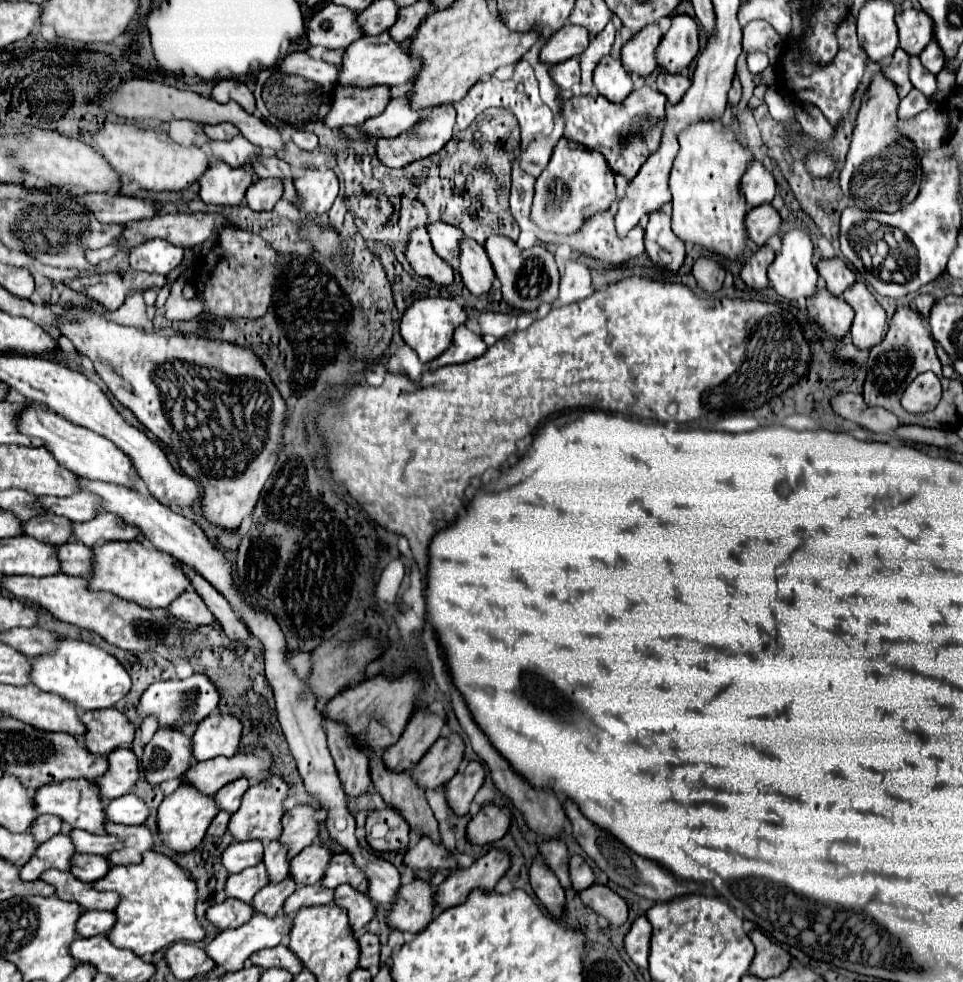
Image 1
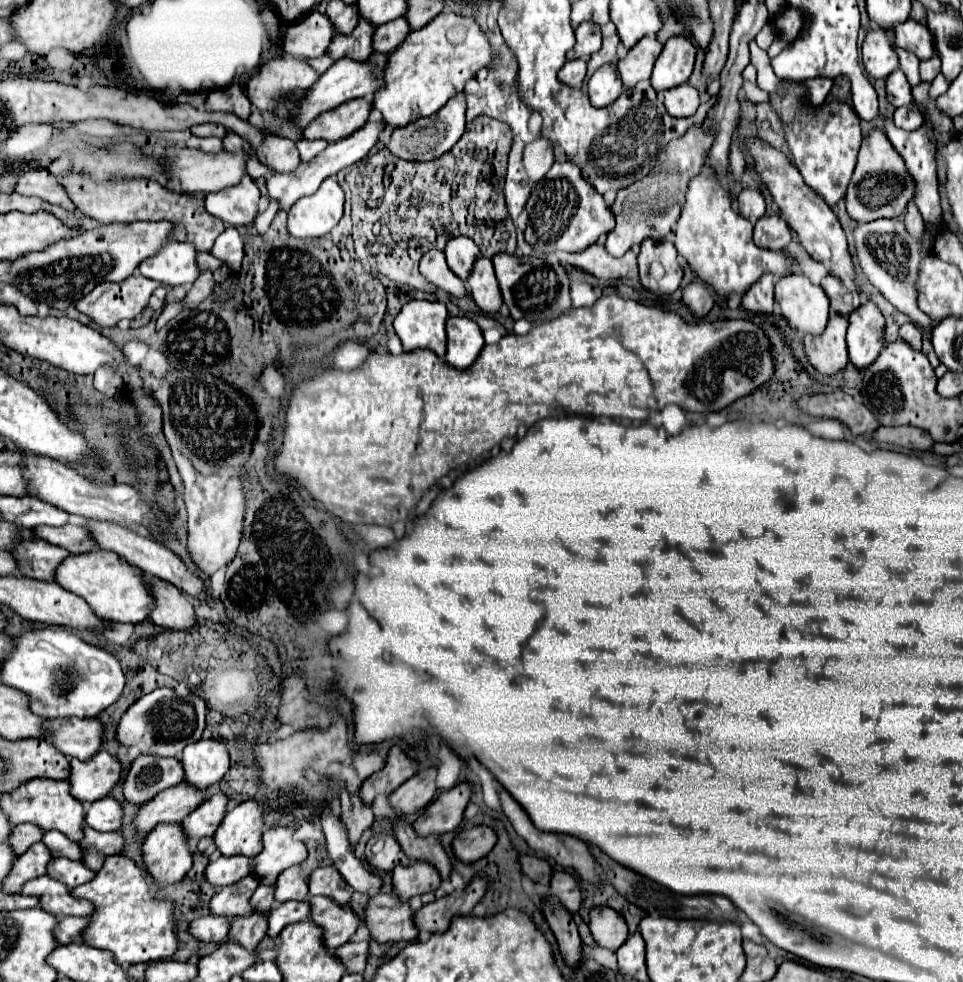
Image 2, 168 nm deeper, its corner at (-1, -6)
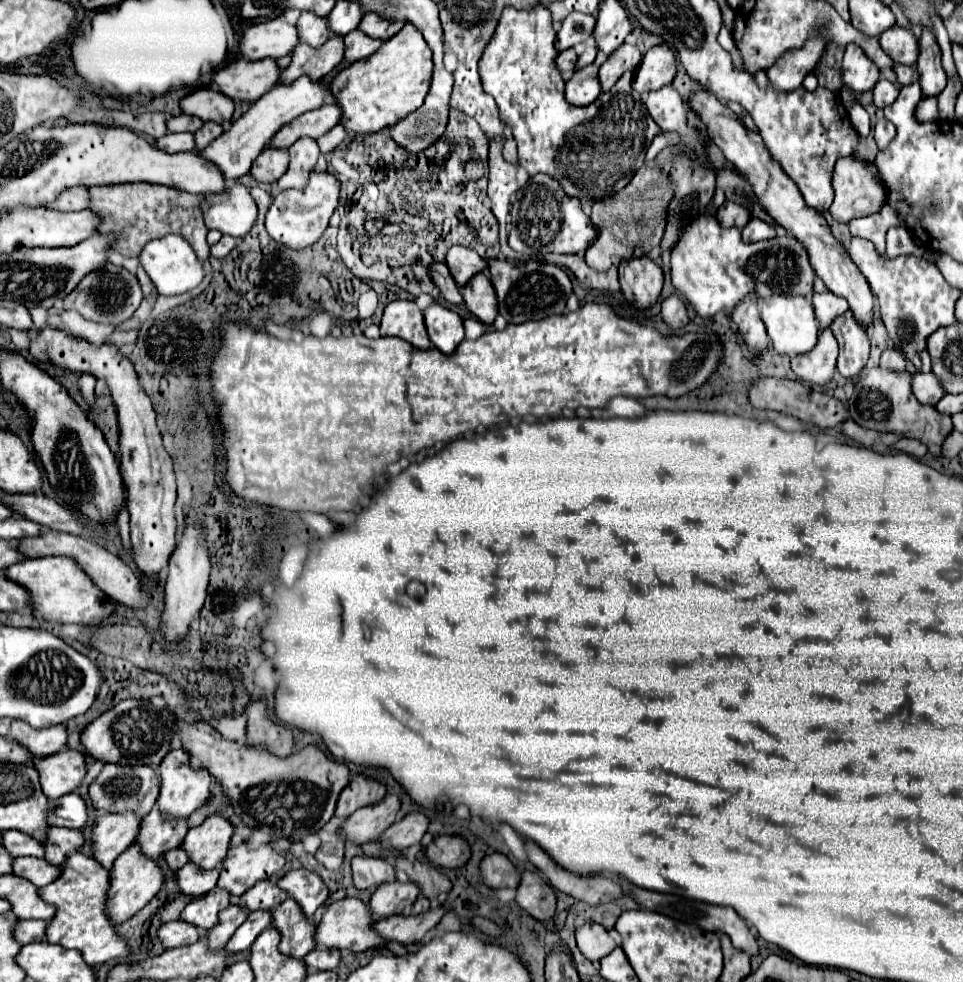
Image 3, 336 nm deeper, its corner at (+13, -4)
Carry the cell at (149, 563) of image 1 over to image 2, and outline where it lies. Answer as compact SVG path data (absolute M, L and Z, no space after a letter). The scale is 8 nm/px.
M94 550L76 556L70 554L56 568L54 582L76 596L82 596L100 620L138 624L146 620L150 606L154 606L154 600L150 596L150 590L146 590L146 582L142 580L142 576L144 576L142 570L122 562L120 556L114 556L112 552Z

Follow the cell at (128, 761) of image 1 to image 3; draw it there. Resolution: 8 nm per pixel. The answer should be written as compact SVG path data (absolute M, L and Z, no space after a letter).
M60 750L46 758L34 758L44 794L54 800L68 792L76 792L86 778L86 760L82 752Z

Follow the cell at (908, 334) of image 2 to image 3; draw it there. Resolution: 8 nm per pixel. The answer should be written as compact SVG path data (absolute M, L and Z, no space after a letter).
M888 348L888 350L882 352L880 366L890 368L890 370L904 370L906 358L904 358L904 354L902 354L898 348Z

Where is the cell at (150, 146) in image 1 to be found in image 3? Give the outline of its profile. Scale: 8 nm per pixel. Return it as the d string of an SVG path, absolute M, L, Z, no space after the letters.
M306 74L296 78L292 84L278 84L268 94L264 94L260 100L256 100L250 106L250 110L232 124L232 128L228 132L224 132L220 138L216 138L216 142L206 146L204 150L198 150L196 154L200 154L202 158L206 158L214 166L218 166L220 172L224 174L226 182L238 180L240 176L250 172L250 166L256 160L256 156L266 148L270 138L282 126L286 126L288 122L292 122L294 118L298 118L300 114L304 114L308 110L316 110L318 106L324 106L328 96L332 96L332 90L328 86L324 86L320 80L308 78Z

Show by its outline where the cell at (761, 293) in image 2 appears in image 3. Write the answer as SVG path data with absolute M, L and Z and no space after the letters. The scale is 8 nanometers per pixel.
M748 294L748 298L740 300L740 304L732 312L732 320L736 322L740 336L752 352L762 352L768 346L768 336L758 312L756 294Z

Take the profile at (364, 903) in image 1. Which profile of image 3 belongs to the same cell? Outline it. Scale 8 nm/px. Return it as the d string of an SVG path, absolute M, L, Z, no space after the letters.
M286 898L274 912L274 926L282 934L280 952L290 954L292 958L304 958L310 950L316 948L314 932L316 924L306 918L300 910L300 904L294 898Z

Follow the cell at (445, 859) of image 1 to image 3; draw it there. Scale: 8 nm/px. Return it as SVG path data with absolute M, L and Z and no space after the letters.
M386 882L384 886L378 886L376 892L370 898L370 910L376 920L402 914L408 906L414 904L416 896L420 894L420 888L414 882Z

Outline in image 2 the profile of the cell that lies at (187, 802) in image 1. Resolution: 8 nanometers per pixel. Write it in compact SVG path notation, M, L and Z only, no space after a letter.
M158 824L142 844L142 858L154 890L180 882L192 868L192 852L180 824Z

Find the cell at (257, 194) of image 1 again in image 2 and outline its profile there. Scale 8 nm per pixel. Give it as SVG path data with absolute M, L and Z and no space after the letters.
M370 120L360 130L356 130L354 134L350 134L350 136L346 136L346 138L334 142L334 144L328 144L328 148L324 152L320 152L314 160L310 160L306 164L302 162L294 172L290 172L290 174L274 174L272 178L268 178L268 184L266 184L268 196L274 198L274 200L278 200L280 202L280 208L286 208L288 210L298 198L314 194L320 188L320 184L322 184L324 178L334 176L340 170L344 170L344 168L352 166L354 162L362 160L368 154L368 150L378 142L378 136L380 136L382 130L384 130L384 122L382 120L380 122Z

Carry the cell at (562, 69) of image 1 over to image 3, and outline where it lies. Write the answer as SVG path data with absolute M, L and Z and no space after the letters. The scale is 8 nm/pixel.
M568 48L568 50L560 52L556 56L554 64L556 64L556 68L560 72L574 72L574 64L576 64L576 52L574 52L574 48Z

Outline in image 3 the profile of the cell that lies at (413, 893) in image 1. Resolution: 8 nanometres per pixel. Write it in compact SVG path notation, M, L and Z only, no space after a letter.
M344 898L344 900L332 902L316 928L316 946L320 946L320 948L328 946L328 948L340 948L340 950L350 948L352 952L366 952L366 950L376 948L376 946L386 946L396 956L408 954L407 949L402 944L386 940L378 932L374 932L372 924L374 924L372 912L370 912L368 904L364 904L360 898Z

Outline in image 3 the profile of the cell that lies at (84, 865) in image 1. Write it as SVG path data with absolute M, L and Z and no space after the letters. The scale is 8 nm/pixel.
M16 858L14 860L14 874L28 878L38 888L54 882L60 876L60 868L52 866L44 858Z

